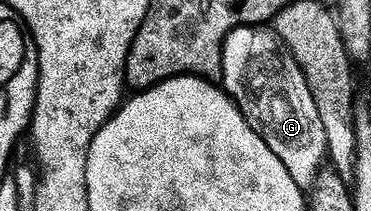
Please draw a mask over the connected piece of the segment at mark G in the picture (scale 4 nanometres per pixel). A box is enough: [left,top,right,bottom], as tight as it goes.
[220,24,327,186]

